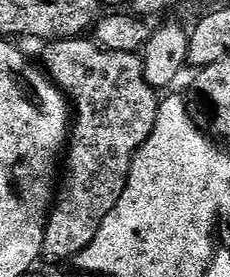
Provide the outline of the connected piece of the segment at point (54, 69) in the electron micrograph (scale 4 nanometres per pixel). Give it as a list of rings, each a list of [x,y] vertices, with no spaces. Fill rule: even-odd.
[[[79,38],[76,40],[52,40],[45,45],[46,48],[42,52],[41,67],[44,69],[50,81],[62,91],[72,109],[72,127],[68,137],[68,147],[64,152],[64,167],[60,172],[60,183],[56,188],[56,195],[52,201],[49,216],[46,217],[46,233],[44,234],[44,242],[42,243],[42,256],[50,260],[70,260],[73,261],[79,254],[87,248],[88,245],[96,238],[96,234],[100,230],[100,226],[104,222],[104,218],[108,218],[108,214],[116,206],[116,202],[120,202],[120,198],[124,194],[124,186],[128,182],[128,174],[130,167],[134,161],[134,156],[138,152],[139,146],[152,134],[154,123],[158,117],[158,105],[160,96],[156,89],[146,81],[144,74],[144,66],[142,65],[142,57],[137,52],[121,52],[120,50],[108,50],[102,48],[99,44],[94,43],[90,38]]]

